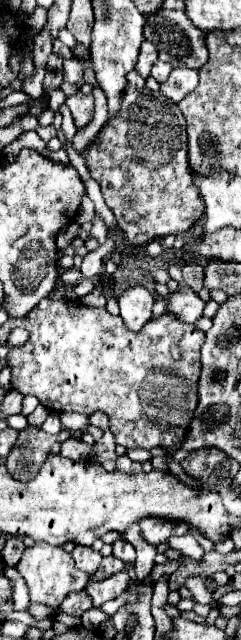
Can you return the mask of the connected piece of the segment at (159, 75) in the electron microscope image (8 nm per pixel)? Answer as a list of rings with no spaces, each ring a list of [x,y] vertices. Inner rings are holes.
[[[158,60],[158,62],[152,66],[152,76],[154,76],[158,82],[164,82],[170,72],[172,72],[172,64],[168,64],[168,62]]]

